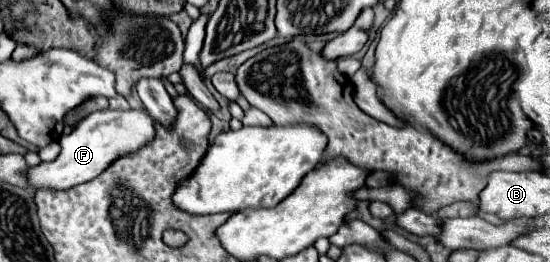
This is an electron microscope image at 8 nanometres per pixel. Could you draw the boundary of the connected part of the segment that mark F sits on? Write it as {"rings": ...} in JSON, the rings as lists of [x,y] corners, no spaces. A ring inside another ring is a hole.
{"rings":[[[111,109],[97,111],[97,113],[91,113],[89,117],[85,117],[83,121],[79,121],[71,133],[61,135],[61,139],[59,139],[61,153],[55,161],[49,161],[49,163],[43,161],[35,167],[27,167],[23,177],[27,179],[27,183],[33,191],[39,191],[39,189],[65,191],[79,183],[91,181],[121,155],[137,151],[137,147],[151,141],[153,135],[155,135],[153,117],[145,109],[139,109],[139,111],[133,111],[133,109],[129,109],[129,111],[111,111]]]}

